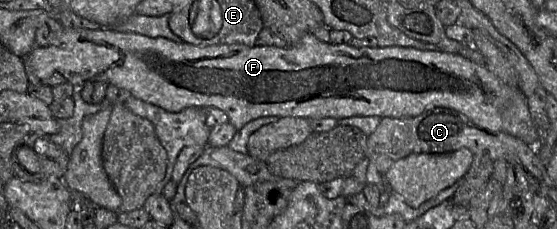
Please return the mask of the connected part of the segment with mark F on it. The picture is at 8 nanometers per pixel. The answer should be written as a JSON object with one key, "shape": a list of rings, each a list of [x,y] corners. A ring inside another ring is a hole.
{"shape":[[[99,28],[63,29],[56,43],[46,47],[35,46],[22,59],[25,70],[31,67],[39,79],[60,73],[74,87],[80,87],[88,81],[102,81],[168,112],[180,112],[189,107],[215,107],[227,114],[228,122],[237,130],[254,119],[267,116],[409,118],[433,107],[446,107],[464,114],[474,124],[488,131],[507,133],[530,146],[536,146],[540,141],[521,90],[506,85],[486,66],[480,66],[460,54],[401,46],[355,48],[347,43],[321,42],[311,33],[305,34],[297,44],[285,47],[248,47],[243,44],[195,46],[162,37],[150,38],[112,28]]]}

